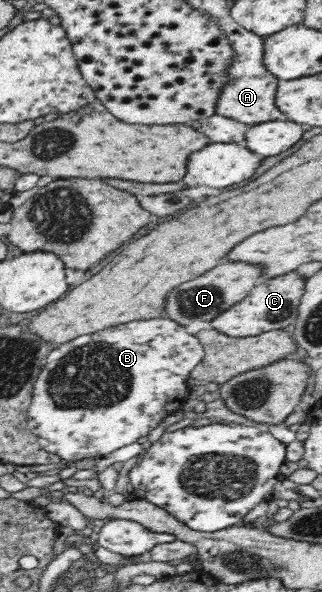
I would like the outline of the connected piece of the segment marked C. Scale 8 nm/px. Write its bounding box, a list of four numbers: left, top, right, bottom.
[211,272,305,338]

